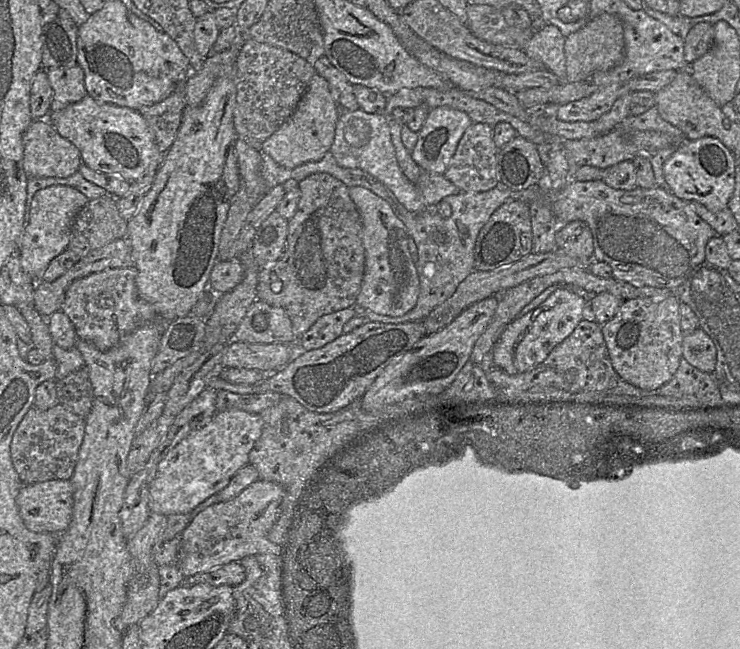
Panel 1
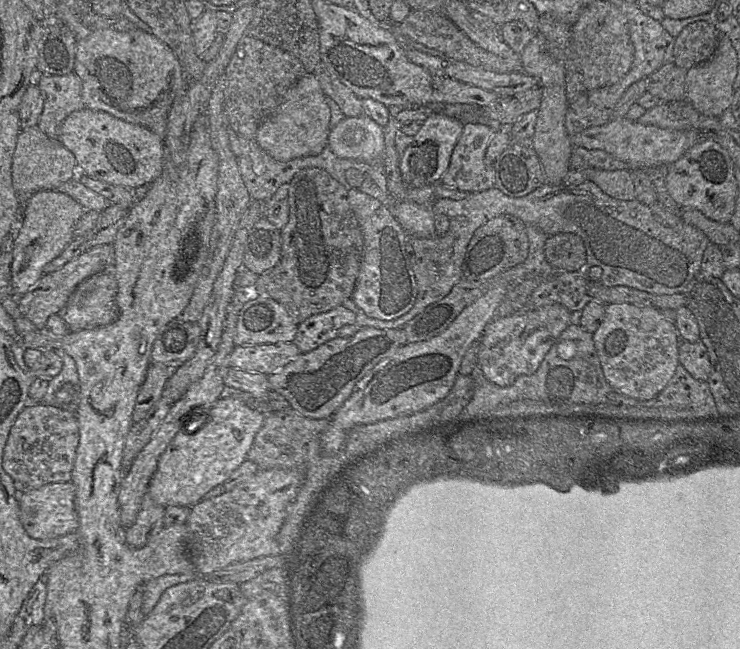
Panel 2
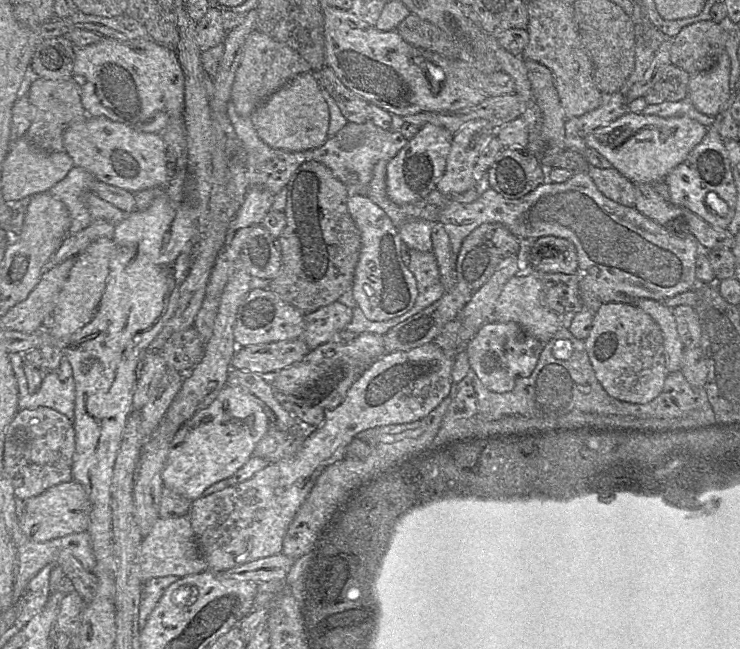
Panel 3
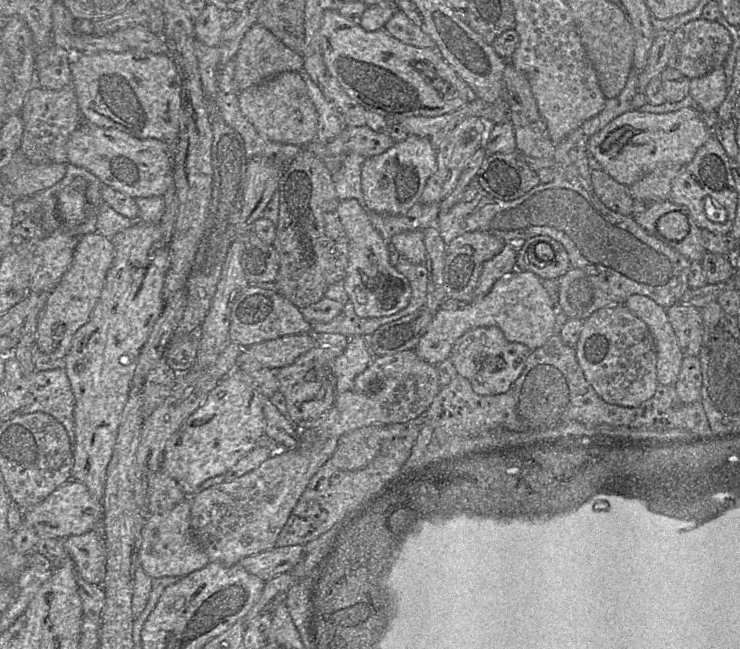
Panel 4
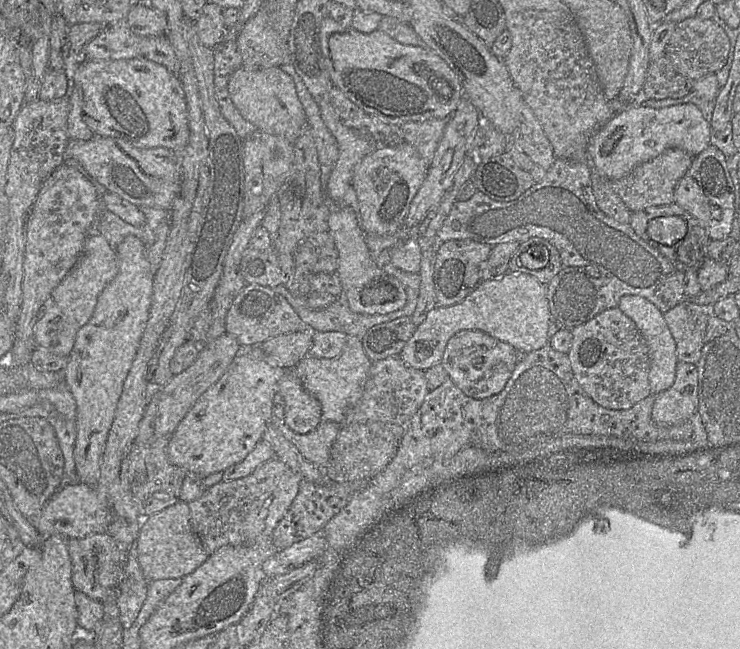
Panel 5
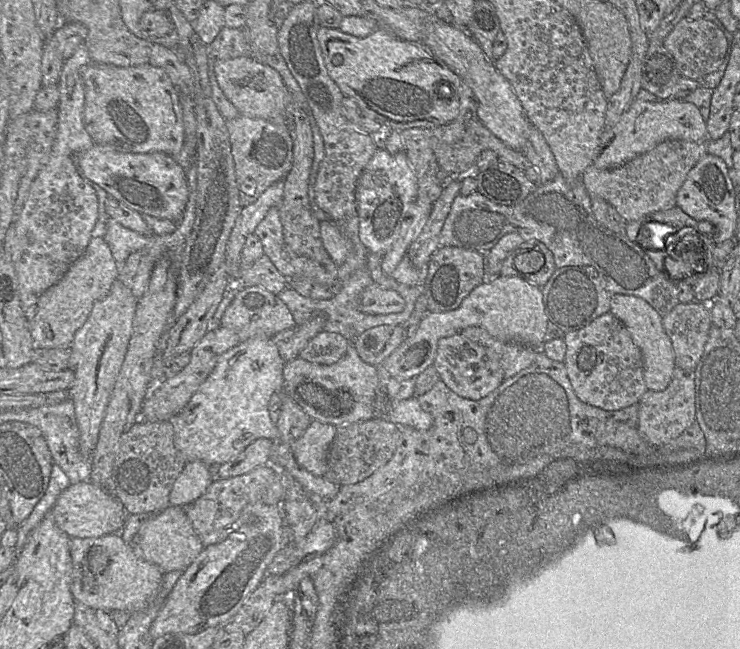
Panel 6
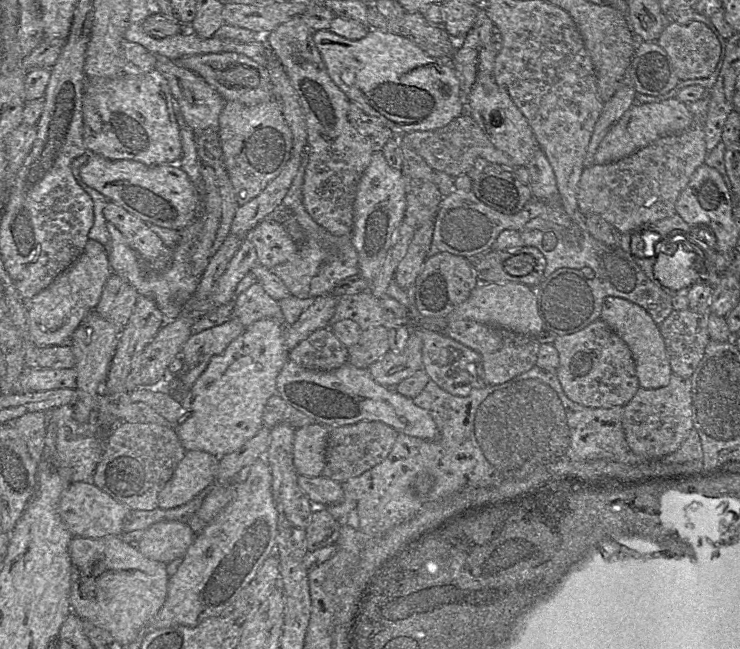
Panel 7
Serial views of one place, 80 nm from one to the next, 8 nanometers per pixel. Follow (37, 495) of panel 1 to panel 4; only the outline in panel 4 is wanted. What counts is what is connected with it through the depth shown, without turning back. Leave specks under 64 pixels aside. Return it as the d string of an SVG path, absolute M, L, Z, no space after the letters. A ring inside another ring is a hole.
M69 480L37 505L26 509L20 528L14 533L12 545L16 551L28 554L35 551L40 539L64 539L72 535L82 535L102 526L103 505L88 490L85 484Z

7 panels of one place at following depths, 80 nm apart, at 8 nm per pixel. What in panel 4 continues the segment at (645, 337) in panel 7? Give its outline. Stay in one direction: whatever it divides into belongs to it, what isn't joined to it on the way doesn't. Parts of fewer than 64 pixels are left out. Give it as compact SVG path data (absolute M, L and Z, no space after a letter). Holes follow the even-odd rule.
M631 295L624 305L644 321L651 332L656 346L658 384L675 384L683 355L668 320L667 309L644 295Z

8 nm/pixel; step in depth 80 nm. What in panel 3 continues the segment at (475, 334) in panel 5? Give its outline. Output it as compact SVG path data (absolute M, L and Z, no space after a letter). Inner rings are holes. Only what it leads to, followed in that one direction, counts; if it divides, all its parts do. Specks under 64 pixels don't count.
M488 322L466 343L462 350L466 353L470 369L485 388L503 393L513 389L519 378L528 377L535 369L545 343L527 335L515 322Z

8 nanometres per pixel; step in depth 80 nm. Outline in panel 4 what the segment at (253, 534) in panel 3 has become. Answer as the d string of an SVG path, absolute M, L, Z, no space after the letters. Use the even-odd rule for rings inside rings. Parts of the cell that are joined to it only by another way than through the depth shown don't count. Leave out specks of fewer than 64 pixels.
M414 350L374 357L368 368L354 379L351 389L337 394L332 408L324 413L318 424L302 431L297 449L272 455L240 478L222 482L189 496L191 531L210 561L234 565L243 558L275 548L278 535L310 479L330 460L343 434L372 425L386 426L411 421L428 409L440 389L437 366L419 358Z

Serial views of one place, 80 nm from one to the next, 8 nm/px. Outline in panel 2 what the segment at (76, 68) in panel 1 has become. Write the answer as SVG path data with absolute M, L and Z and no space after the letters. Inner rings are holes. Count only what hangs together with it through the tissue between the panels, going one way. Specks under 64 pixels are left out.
M73 71L66 75L42 75L36 79L43 98L38 128L51 139L59 139L59 126L74 111L84 108L82 81Z

